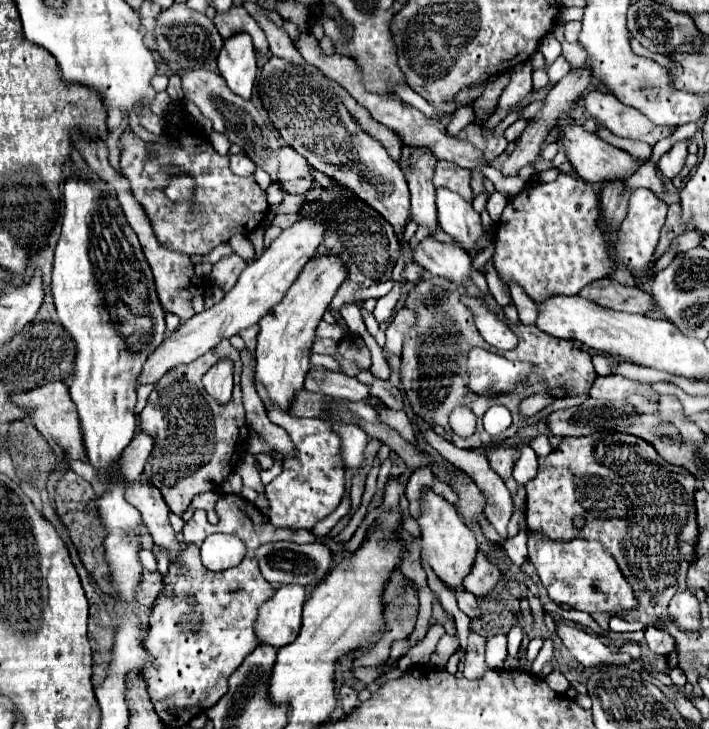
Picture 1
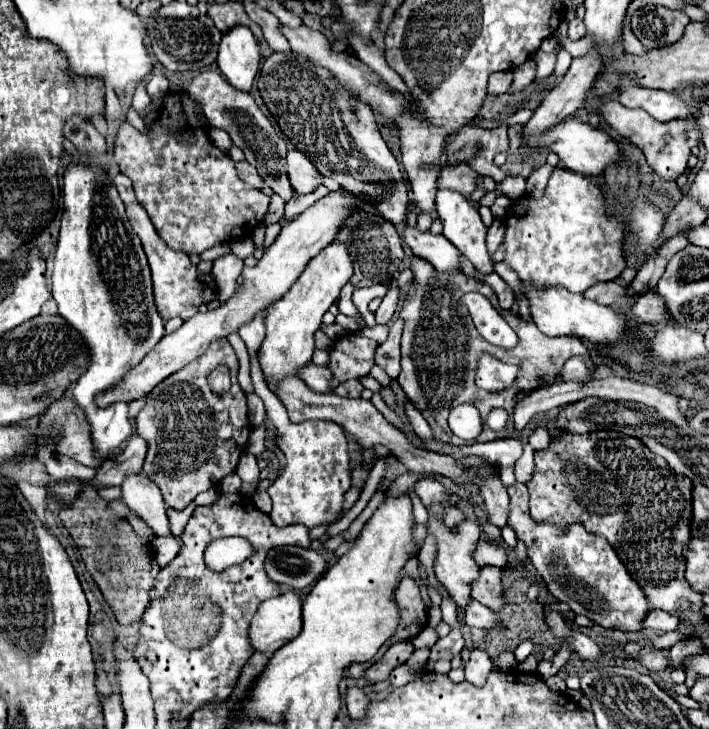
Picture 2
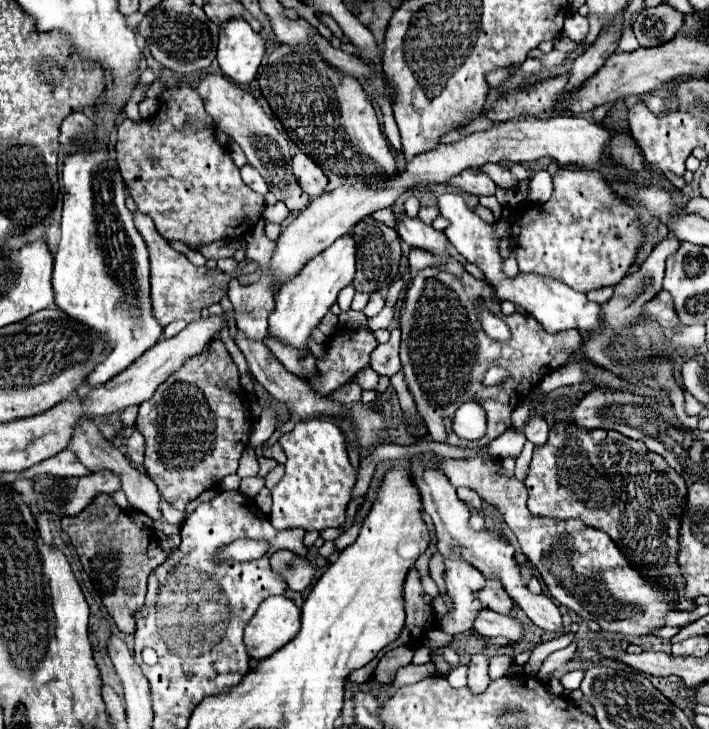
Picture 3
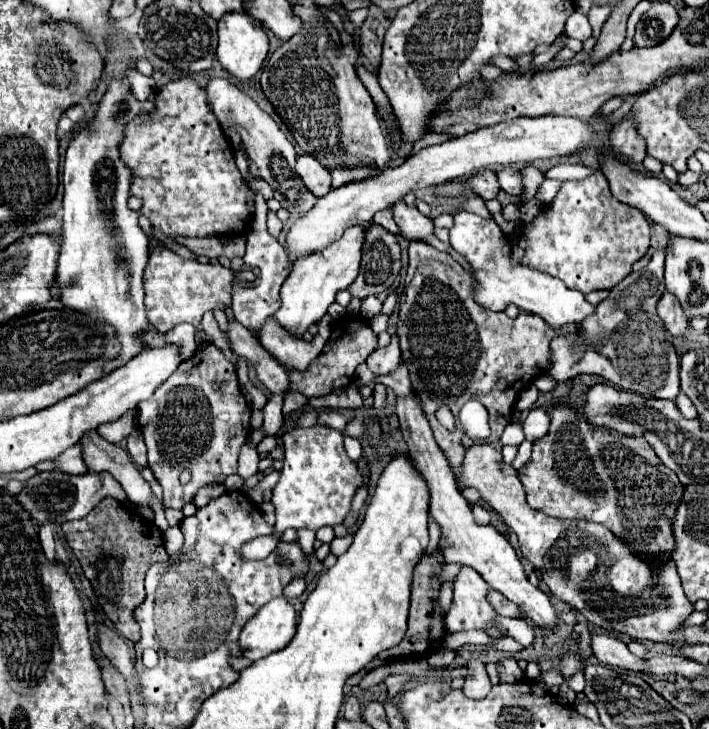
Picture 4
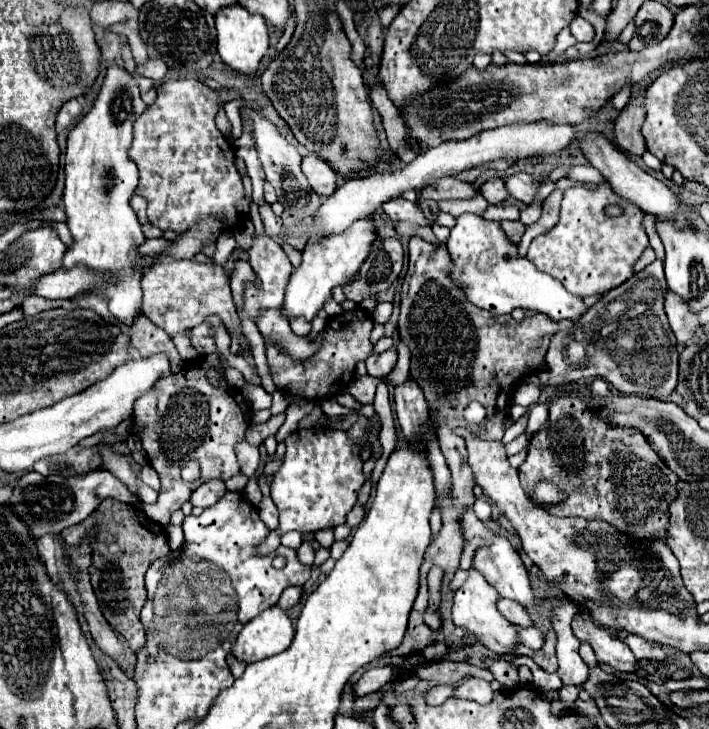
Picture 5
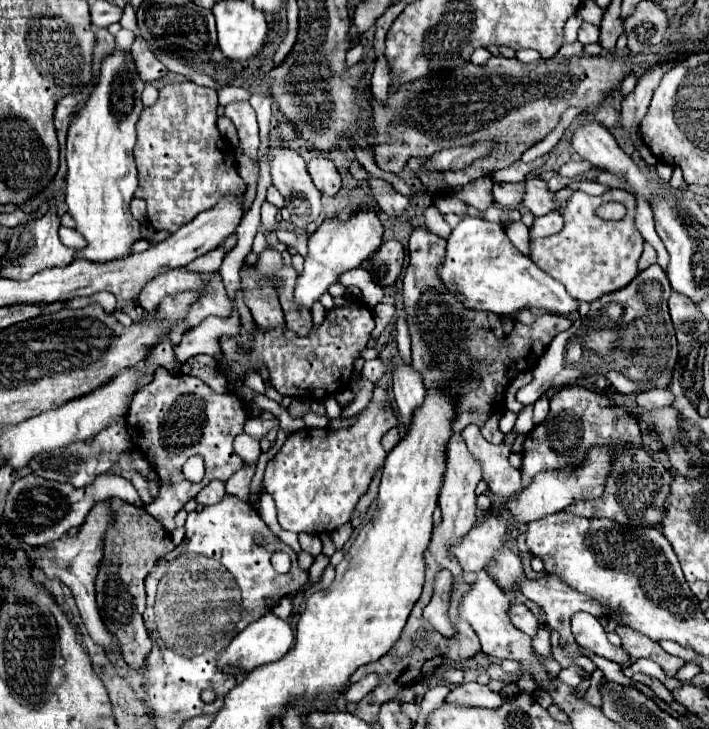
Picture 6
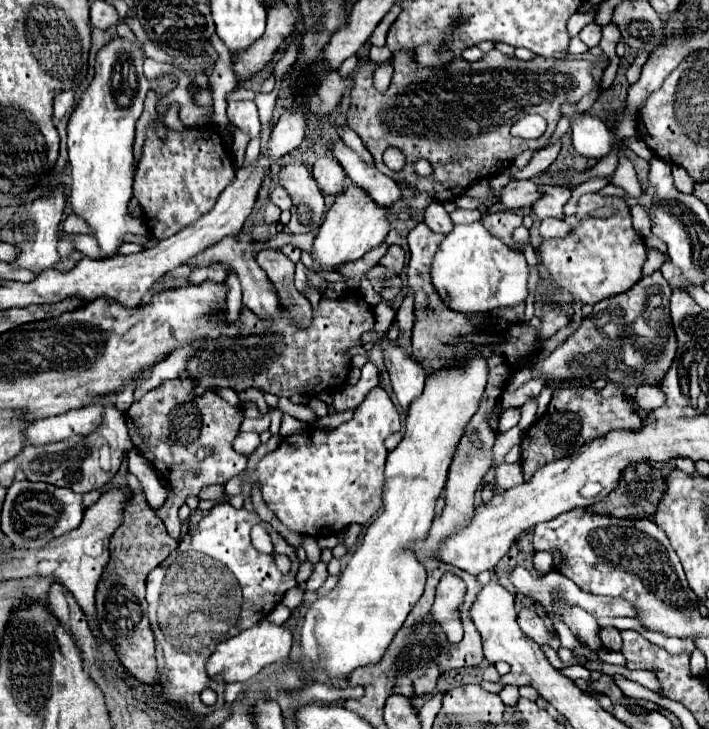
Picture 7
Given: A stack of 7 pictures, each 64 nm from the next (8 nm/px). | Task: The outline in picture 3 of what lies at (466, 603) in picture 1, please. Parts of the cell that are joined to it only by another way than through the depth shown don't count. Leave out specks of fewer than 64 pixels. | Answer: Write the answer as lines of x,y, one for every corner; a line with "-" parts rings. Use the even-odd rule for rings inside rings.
488,608
480,610
476,614
476,620
474,620
474,630
478,634
484,634
484,636
504,636
508,640
520,640
522,638
522,626
520,622
516,622
514,618
510,616
502,616
502,614
496,614

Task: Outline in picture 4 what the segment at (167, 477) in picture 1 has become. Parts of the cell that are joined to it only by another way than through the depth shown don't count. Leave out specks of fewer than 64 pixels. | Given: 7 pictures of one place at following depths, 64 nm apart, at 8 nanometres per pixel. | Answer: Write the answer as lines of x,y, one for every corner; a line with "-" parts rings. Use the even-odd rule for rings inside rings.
212,342
200,348
192,358
184,360
180,368
162,382
154,396
138,404
138,424
148,448
148,468
154,472
156,480
164,490
164,506
182,508
192,502
194,494
208,484
222,484
226,476
236,474
240,448
246,444
250,434
250,406
240,392
236,378
236,366
224,356
224,352
-
188,470
192,474
188,484
180,484
180,472

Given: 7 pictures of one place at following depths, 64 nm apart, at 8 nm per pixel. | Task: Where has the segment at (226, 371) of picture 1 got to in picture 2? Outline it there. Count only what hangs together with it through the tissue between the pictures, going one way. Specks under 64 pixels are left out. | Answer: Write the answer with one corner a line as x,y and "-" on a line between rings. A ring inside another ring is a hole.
216,368
216,370
212,370
212,374
207,378
208,386
212,388
212,392
214,394
226,394
228,390
230,390
230,372
228,372
228,368

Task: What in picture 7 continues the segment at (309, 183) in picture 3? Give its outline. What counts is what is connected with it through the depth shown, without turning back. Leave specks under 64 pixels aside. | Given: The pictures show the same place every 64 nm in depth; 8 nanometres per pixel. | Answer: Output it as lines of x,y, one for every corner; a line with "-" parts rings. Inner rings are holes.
328,156
318,158
312,166
312,174
314,174
314,180
318,182
320,190
330,196
340,194
346,186
346,174
344,174
340,162
334,158
328,158

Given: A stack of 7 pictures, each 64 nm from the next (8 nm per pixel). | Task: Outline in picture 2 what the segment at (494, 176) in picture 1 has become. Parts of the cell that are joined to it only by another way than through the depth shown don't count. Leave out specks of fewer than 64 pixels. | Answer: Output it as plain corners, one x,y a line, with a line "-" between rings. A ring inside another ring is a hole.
507,175
501,182
496,182
496,189
516,200
525,194
526,182
526,178
521,175

